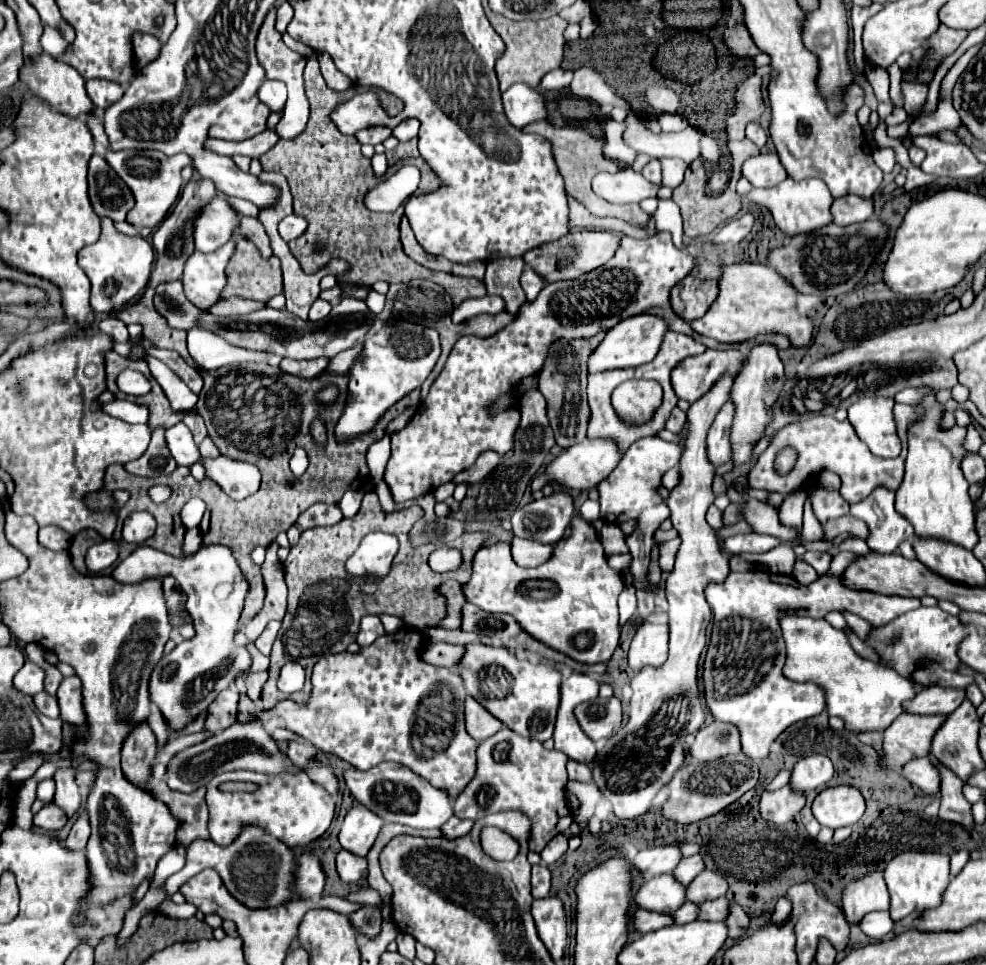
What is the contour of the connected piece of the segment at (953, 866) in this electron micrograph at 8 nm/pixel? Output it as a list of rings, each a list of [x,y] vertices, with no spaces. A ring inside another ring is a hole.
[[[960,850],[950,856],[950,875],[954,877],[961,871],[970,859],[970,853],[966,850]]]

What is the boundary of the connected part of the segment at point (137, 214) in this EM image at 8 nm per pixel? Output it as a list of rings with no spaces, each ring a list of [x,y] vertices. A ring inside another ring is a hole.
[[[107,151],[105,159],[135,195],[137,203],[127,215],[127,223],[131,223],[135,229],[155,227],[163,221],[163,217],[167,215],[169,207],[175,203],[181,191],[181,169],[185,165],[191,165],[189,155],[185,153],[167,157],[159,151]]]

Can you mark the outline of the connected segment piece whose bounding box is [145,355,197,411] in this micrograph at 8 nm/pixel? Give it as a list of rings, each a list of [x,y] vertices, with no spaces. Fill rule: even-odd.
[[[147,355],[145,361],[149,363],[151,375],[155,377],[155,381],[165,391],[165,395],[167,395],[167,399],[171,403],[171,409],[173,411],[191,411],[195,407],[195,403],[197,403],[197,395],[159,359]]]

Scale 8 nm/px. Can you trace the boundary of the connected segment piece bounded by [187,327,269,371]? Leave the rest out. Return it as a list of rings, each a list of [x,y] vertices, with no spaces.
[[[189,329],[187,331],[187,349],[195,363],[207,371],[215,371],[219,367],[241,363],[241,361],[267,361],[269,355],[257,351],[243,351],[229,345],[219,335],[213,335],[205,329]]]

